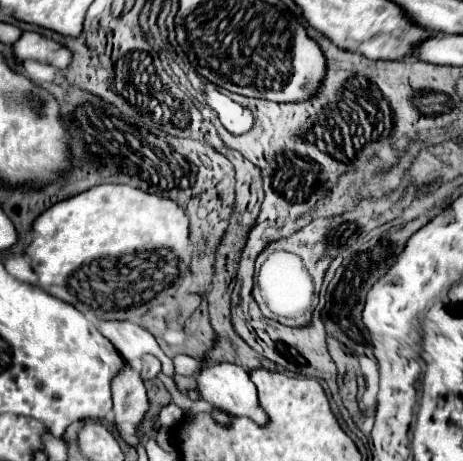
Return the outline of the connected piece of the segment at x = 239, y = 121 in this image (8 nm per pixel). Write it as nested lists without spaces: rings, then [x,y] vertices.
[[[208,87],[206,89],[206,101],[208,105],[218,111],[218,117],[222,121],[222,125],[234,133],[234,135],[242,135],[246,131],[252,129],[252,123],[254,123],[254,117],[248,109],[244,109],[242,105],[238,105],[236,101],[232,101],[230,97],[222,95],[218,89],[214,87]]]

